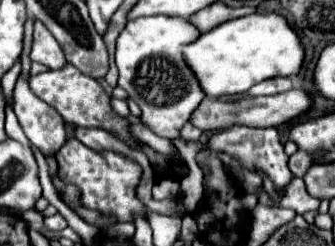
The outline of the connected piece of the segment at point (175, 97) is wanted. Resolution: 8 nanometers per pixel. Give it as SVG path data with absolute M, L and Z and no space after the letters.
M140 17L128 21L116 39L116 67L120 71L118 85L140 107L140 123L166 139L180 139L180 129L190 113L204 99L194 73L182 59L180 47L198 39L198 31L186 19L178 17Z

